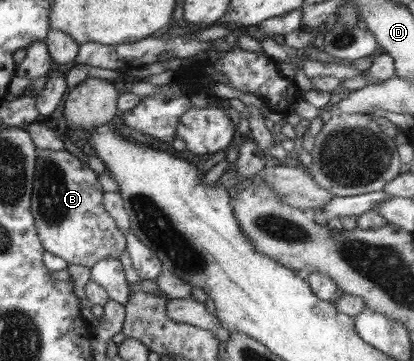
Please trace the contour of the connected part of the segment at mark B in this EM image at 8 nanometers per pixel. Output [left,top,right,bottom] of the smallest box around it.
[32,150,126,268]

